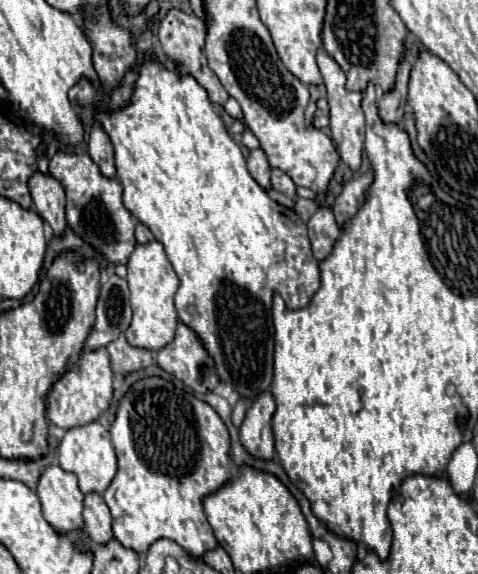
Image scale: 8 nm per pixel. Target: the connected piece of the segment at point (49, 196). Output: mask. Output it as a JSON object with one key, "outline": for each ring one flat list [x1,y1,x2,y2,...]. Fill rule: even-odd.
{"outline":[[37,171,37,175,29,179,29,191,35,211,51,225,55,235,63,235,67,221,65,221,65,189,61,187,61,183,51,175]]}

